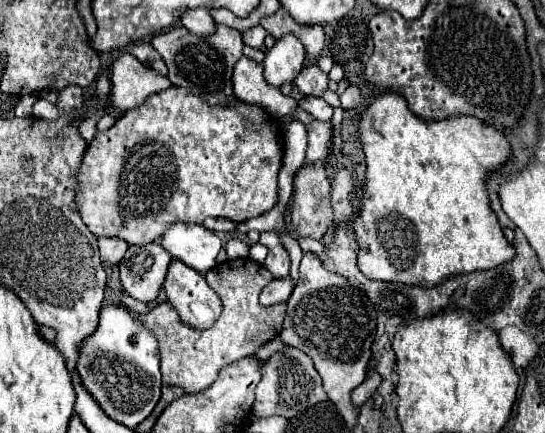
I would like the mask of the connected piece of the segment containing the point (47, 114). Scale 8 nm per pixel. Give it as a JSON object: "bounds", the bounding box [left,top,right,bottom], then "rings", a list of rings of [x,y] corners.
{"bounds":[33,99,59,119],"rings":[[[37,99],[35,105],[33,105],[33,115],[35,117],[41,117],[41,119],[57,119],[59,117],[59,111],[47,99]]]}

